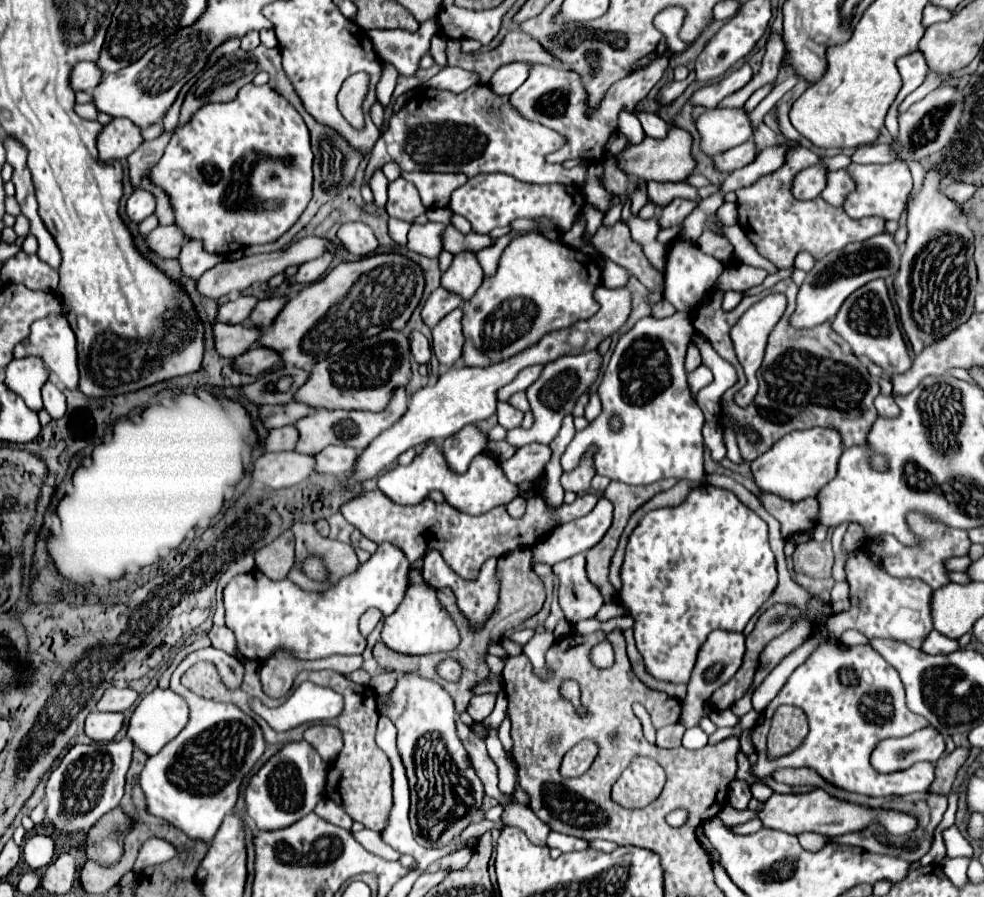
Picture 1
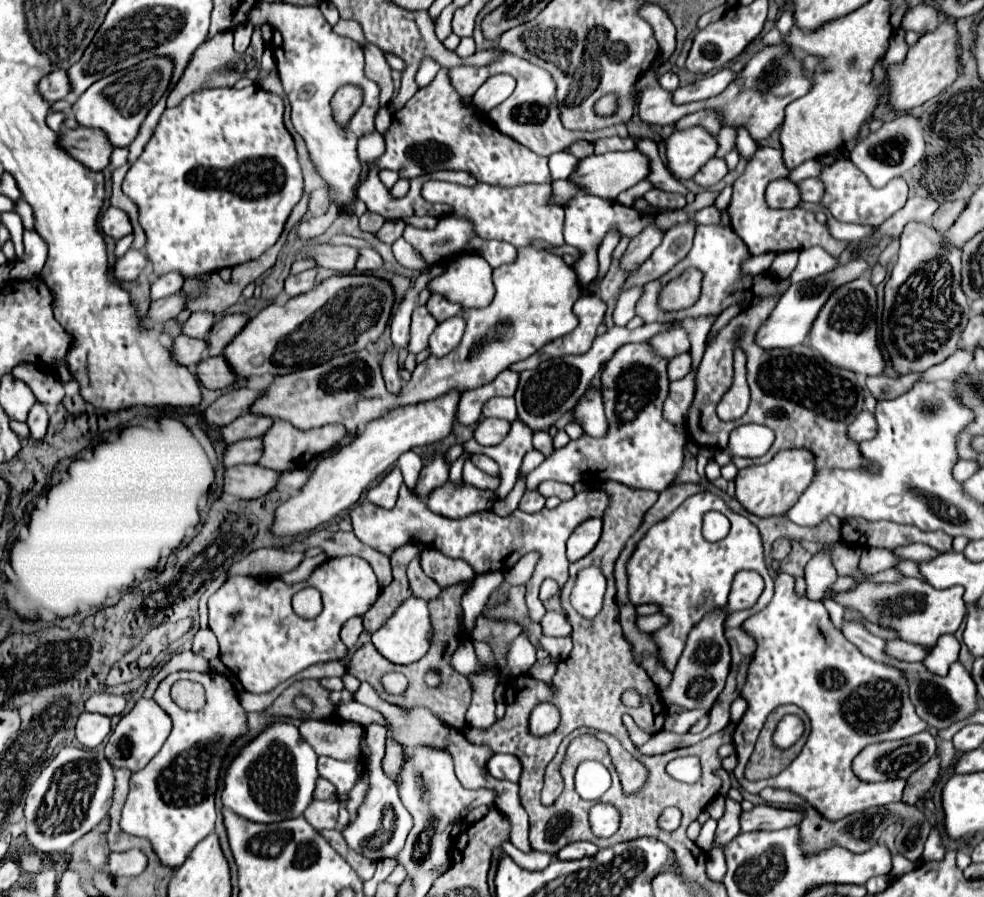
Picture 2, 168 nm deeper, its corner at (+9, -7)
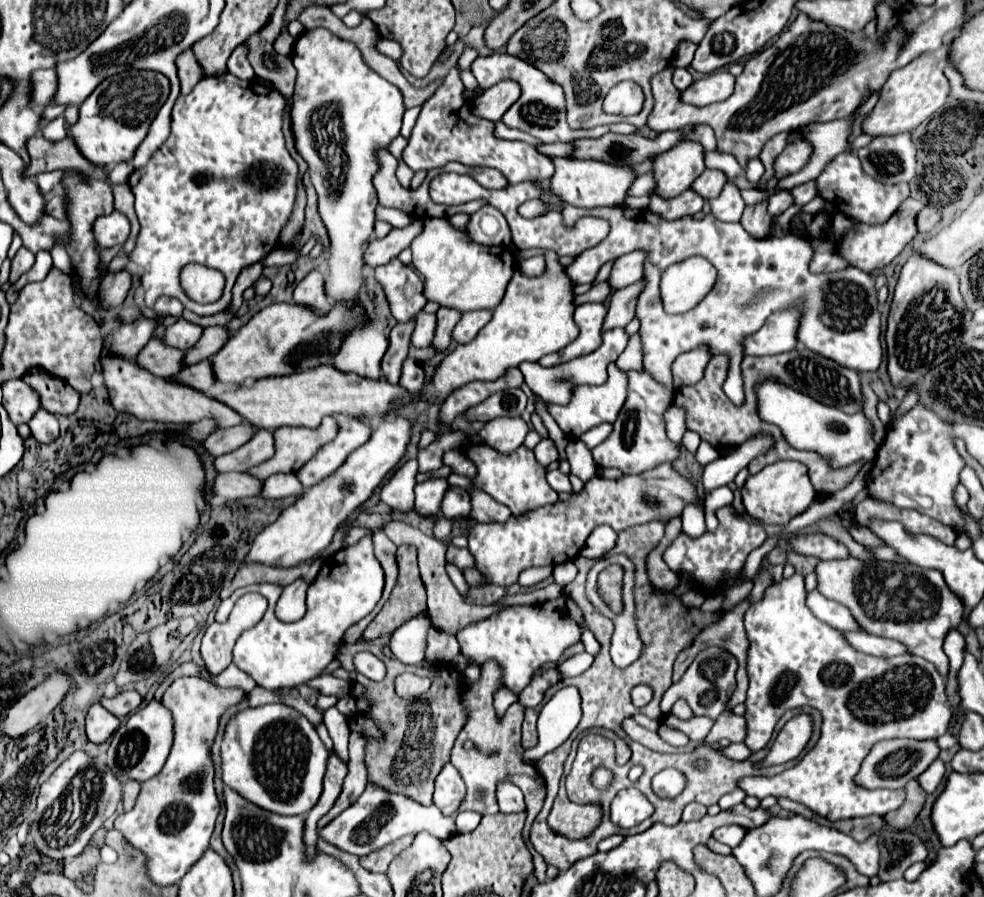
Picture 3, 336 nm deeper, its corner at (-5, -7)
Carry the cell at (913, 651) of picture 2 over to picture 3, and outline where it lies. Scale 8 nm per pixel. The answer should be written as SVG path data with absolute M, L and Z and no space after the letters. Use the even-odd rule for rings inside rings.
M859 630L859 632L843 632L843 636L857 652L863 652L863 654L881 656L881 658L891 658L891 656L897 656L897 654L907 654L903 644L899 644L895 640L889 640L889 638L867 634L863 630Z

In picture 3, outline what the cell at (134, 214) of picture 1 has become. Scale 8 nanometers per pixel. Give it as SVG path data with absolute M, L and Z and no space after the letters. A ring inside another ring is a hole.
M113 212L107 216L99 216L93 224L93 234L95 242L101 248L111 248L111 246L123 246L123 242L129 236L129 222L123 214Z

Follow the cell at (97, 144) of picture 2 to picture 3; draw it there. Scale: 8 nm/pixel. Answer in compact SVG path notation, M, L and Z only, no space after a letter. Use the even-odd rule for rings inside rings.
M37 134L31 140L27 140L27 152L31 158L25 166L27 178L35 178L37 174L51 170L67 170L89 176L95 170L91 162L87 164L87 160L81 156L81 152L69 136L59 142L49 142L41 134Z

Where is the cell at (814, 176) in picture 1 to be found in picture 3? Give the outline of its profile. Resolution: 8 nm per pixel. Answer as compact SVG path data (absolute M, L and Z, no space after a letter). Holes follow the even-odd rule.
M781 190L781 192L777 192L777 194L773 194L771 198L769 198L769 208L767 208L767 212L771 212L771 216L779 216L781 212L785 212L789 206L791 206L791 194L789 194L789 190Z

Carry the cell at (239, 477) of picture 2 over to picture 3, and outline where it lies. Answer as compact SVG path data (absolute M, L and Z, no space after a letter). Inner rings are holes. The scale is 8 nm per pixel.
M225 472L217 474L213 482L213 494L227 500L239 500L247 496L257 496L261 492L261 482L245 472Z

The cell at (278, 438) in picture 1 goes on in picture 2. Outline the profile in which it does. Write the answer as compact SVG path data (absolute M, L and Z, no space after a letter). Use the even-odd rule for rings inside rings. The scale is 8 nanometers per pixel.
M259 438L239 440L239 442L227 446L225 466L231 468L237 464L257 464L261 456L263 456L263 442Z

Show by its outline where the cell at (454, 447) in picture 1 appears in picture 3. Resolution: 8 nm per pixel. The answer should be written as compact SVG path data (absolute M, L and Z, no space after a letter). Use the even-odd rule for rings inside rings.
M433 478L415 486L415 512L419 516L437 516L443 494L447 490L445 478Z

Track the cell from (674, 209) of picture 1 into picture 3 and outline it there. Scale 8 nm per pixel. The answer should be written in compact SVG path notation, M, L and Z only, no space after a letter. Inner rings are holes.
M639 250L617 258L609 274L611 290L619 290L619 288L639 282L643 278L643 260L645 260L645 254Z

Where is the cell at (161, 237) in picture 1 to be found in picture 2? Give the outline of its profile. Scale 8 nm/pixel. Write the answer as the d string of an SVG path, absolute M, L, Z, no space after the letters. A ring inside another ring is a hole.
M129 250L123 258L117 260L115 264L115 276L119 282L129 282L135 280L149 264L149 258L139 252L139 250Z

